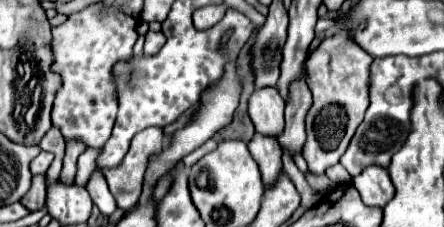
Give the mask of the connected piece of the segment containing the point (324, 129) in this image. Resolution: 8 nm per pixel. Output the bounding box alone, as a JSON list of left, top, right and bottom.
[302,33,370,175]

